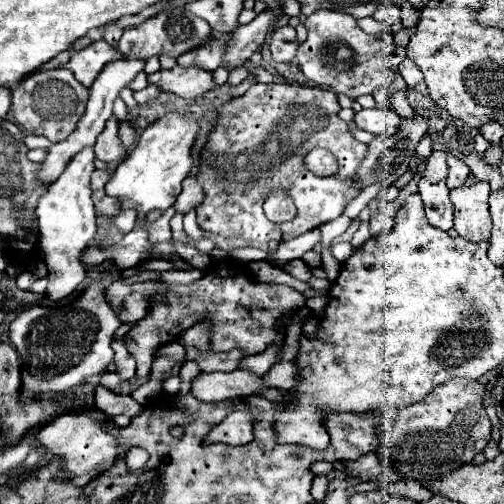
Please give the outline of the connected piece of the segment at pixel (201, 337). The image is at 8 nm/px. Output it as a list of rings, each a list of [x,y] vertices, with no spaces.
[[[207,323],[193,325],[179,337],[179,343],[187,347],[195,347],[199,351],[209,351],[209,325]]]

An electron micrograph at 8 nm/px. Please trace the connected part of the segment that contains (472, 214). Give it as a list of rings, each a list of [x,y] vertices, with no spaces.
[[[477,181],[473,185],[461,185],[451,191],[455,205],[455,231],[467,241],[489,241],[491,217],[489,217],[489,185]]]

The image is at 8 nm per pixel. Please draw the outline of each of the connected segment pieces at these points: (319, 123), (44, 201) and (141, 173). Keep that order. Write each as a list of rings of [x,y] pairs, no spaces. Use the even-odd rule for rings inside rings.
[[[255,83],[243,97],[227,101],[217,111],[219,117],[207,135],[197,171],[197,181],[201,181],[205,193],[203,203],[197,207],[197,223],[203,231],[223,237],[243,237],[257,243],[269,243],[271,239],[285,241],[337,219],[345,205],[357,197],[357,191],[347,179],[367,155],[367,145],[359,143],[349,133],[349,125],[339,119],[337,113],[341,107],[335,91],[283,83]],[[313,147],[325,147],[335,155],[341,177],[323,179],[301,165]],[[223,155],[229,159],[229,169],[223,169]],[[275,189],[287,191],[295,201],[299,211],[297,219],[271,225],[265,217],[263,201]]]
[[[93,147],[83,149],[73,157],[73,161],[65,167],[61,177],[47,187],[47,193],[39,197],[37,203],[37,217],[39,217],[39,243],[37,249],[41,257],[47,263],[49,269],[49,285],[45,291],[45,297],[51,301],[61,301],[71,297],[77,287],[85,279],[85,267],[81,263],[81,251],[95,239],[97,233],[97,217],[95,207],[91,201],[91,189],[89,189],[89,177],[93,173]]]
[[[167,113],[139,135],[133,151],[117,163],[111,171],[111,177],[105,185],[105,193],[109,197],[117,197],[121,207],[131,207],[143,215],[153,209],[165,211],[173,207],[177,195],[181,193],[181,181],[191,171],[191,145],[199,125],[195,119],[185,117],[183,113]]]

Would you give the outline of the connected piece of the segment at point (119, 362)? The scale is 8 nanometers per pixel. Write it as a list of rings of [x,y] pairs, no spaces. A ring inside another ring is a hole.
[[[113,341],[113,351],[115,351],[113,363],[117,367],[117,375],[121,379],[133,379],[135,377],[135,359],[129,355],[125,343],[123,341]]]

